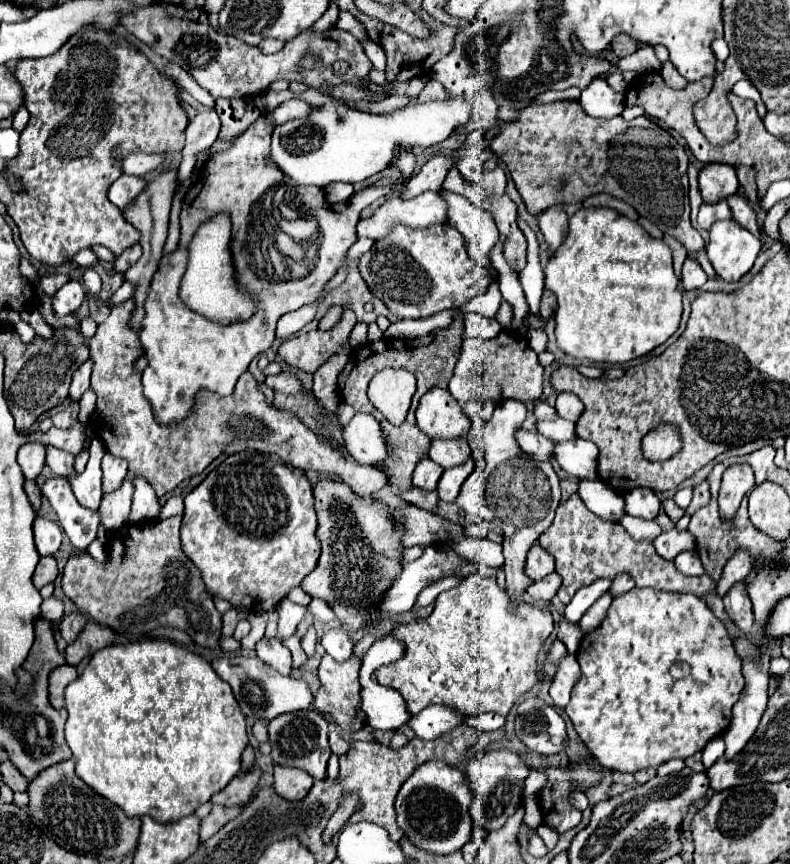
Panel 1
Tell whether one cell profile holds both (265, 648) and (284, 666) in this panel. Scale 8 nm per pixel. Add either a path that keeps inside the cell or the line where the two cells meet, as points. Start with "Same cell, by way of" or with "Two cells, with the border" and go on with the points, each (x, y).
Same cell, by way of (273, 657)

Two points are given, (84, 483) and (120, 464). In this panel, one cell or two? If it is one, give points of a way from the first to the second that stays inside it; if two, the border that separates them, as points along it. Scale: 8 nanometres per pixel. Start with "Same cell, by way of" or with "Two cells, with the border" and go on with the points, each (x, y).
Two cells, with the border (103, 495), (101, 486), (103, 478), (103, 469), (101, 468), (101, 462), (103, 456), (107, 452)

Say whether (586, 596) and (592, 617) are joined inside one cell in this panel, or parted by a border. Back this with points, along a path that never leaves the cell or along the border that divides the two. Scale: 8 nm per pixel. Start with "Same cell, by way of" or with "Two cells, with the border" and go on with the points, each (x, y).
Two cells, with the border (578, 624), (584, 613), (602, 595), (609, 592)

